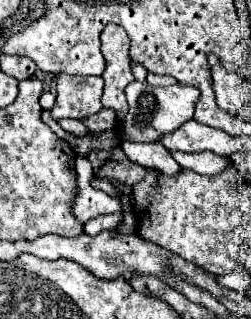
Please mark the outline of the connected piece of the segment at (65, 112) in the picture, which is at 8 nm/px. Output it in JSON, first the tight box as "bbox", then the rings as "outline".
{"bbox":[50,76,102,120],"outline":[[[56,76],[56,104],[50,110],[54,120],[60,118],[88,118],[102,110],[102,86],[98,76]]]}

